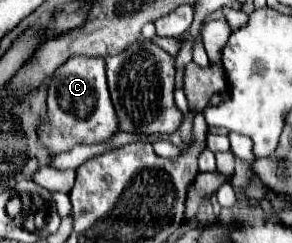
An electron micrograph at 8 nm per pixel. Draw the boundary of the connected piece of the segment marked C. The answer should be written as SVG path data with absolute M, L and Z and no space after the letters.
M70 56L56 72L48 86L48 118L38 126L38 136L50 154L70 152L78 144L108 142L120 132L118 118L110 100L104 58Z

